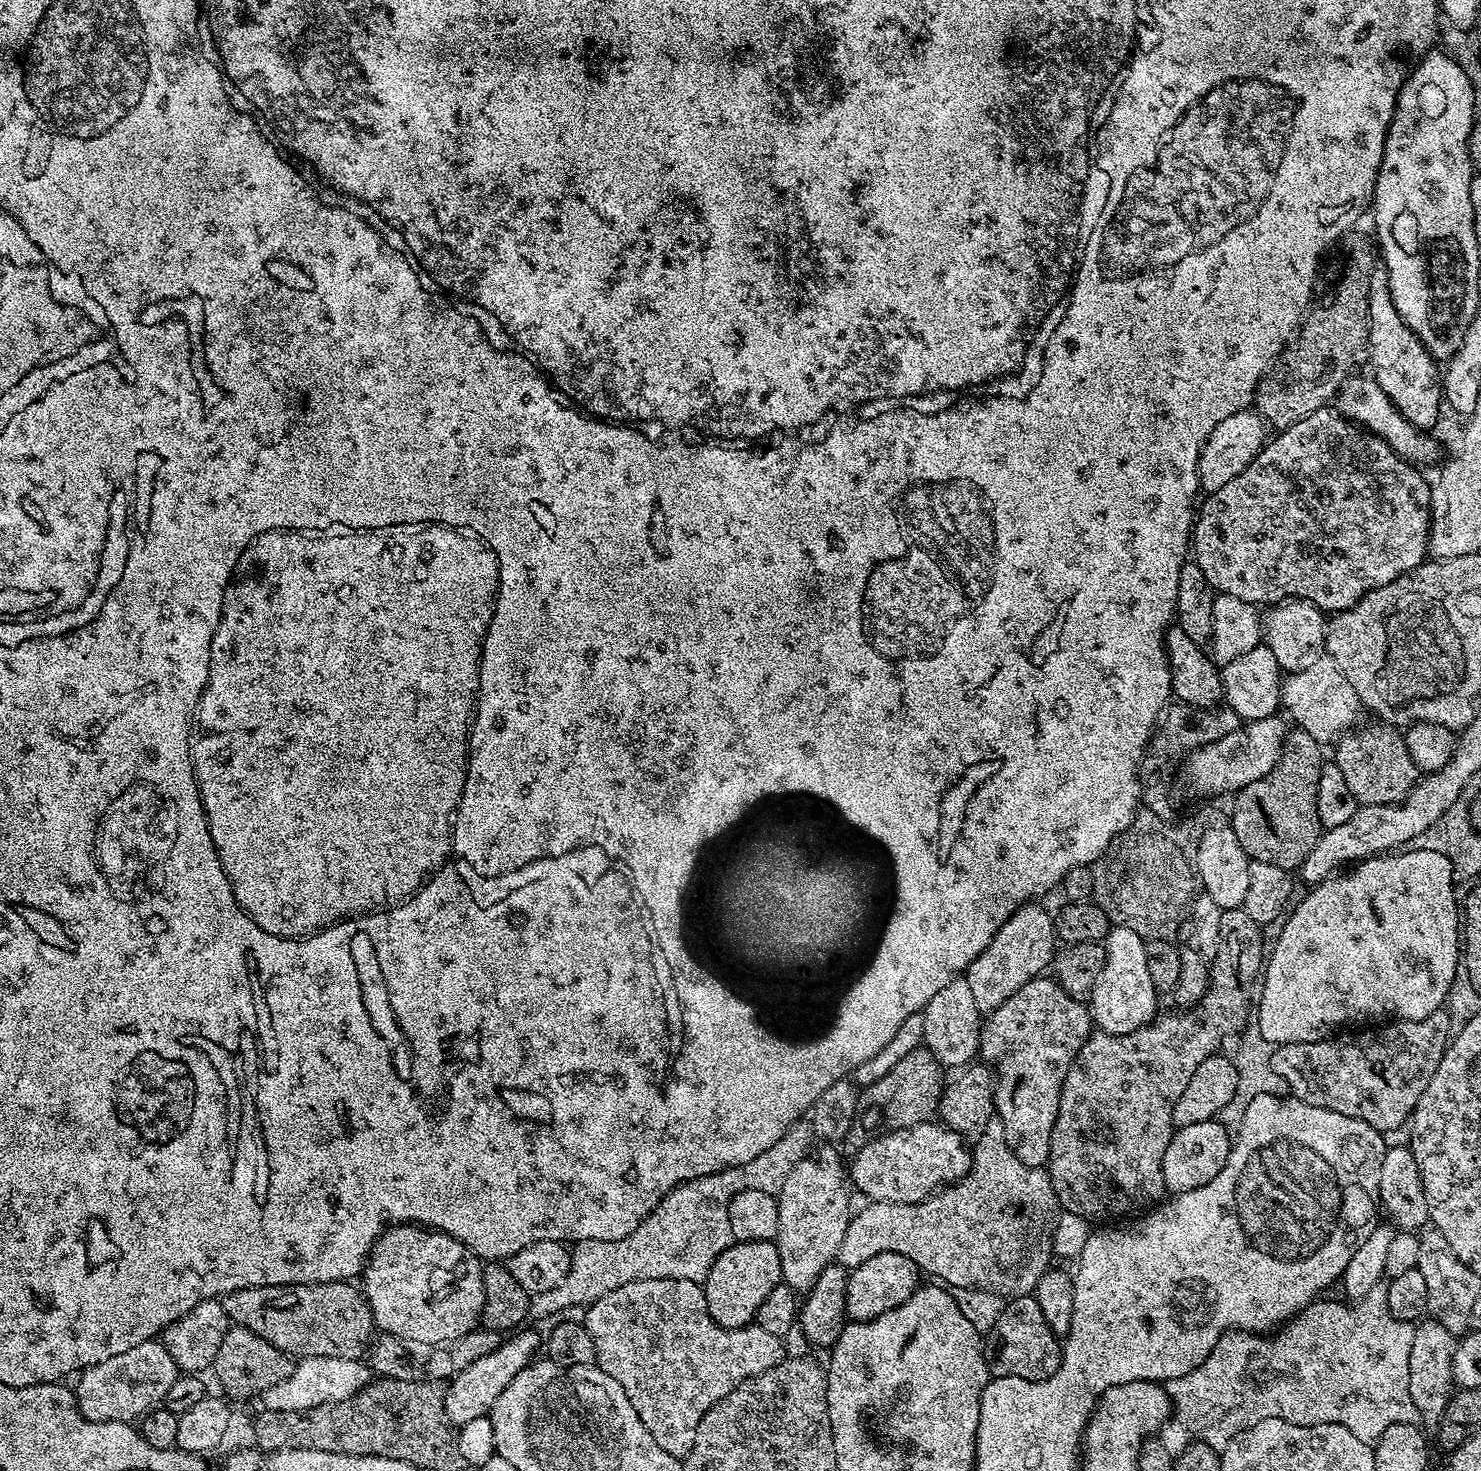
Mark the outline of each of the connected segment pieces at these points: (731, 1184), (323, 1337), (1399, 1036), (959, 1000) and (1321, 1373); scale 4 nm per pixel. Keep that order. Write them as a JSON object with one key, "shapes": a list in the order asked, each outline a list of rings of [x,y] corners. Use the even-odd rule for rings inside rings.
{"shapes":[[[[797,1122],[789,1125],[783,1136],[770,1148],[764,1150],[750,1162],[739,1164],[737,1167],[725,1168],[720,1172],[712,1172],[709,1176],[700,1176],[697,1180],[688,1180],[661,1198],[651,1213],[626,1238],[618,1238],[610,1242],[601,1240],[578,1240],[571,1245],[568,1272],[560,1284],[552,1290],[535,1293],[528,1301],[528,1310],[535,1316],[559,1317],[559,1312],[567,1308],[576,1308],[593,1304],[598,1298],[610,1294],[610,1290],[618,1290],[618,1286],[626,1286],[626,1282],[640,1279],[689,1279],[698,1285],[703,1285],[708,1276],[710,1266],[718,1258],[718,1254],[725,1252],[735,1243],[733,1231],[730,1228],[727,1205],[736,1193],[746,1190],[762,1190],[773,1194],[779,1193],[782,1182],[786,1180],[790,1170],[807,1157],[808,1142],[814,1138],[812,1127],[806,1122]]],[[[347,1280],[325,1284],[283,1284],[243,1288],[219,1297],[219,1301],[233,1325],[249,1328],[251,1332],[261,1336],[267,1344],[272,1344],[278,1351],[292,1358],[329,1356],[355,1360],[365,1355],[366,1345],[373,1339],[372,1311],[364,1300],[363,1291],[355,1283]]],[[[1441,1010],[1426,1014],[1426,1018],[1397,1019],[1395,1022],[1369,1027],[1367,1030],[1356,1030],[1353,1031],[1356,1032],[1353,1036],[1333,1035],[1331,1038],[1314,1042],[1277,1044],[1272,1049],[1273,1072],[1286,1080],[1289,1093],[1295,1099],[1310,1106],[1318,1106],[1322,1110],[1334,1110],[1338,1114],[1358,1118],[1366,1122],[1366,1126],[1382,1134],[1389,1134],[1388,1132],[1394,1131],[1395,1128],[1400,1128],[1403,1124],[1405,1127],[1409,1123],[1418,1098],[1422,1098],[1426,1086],[1430,1086],[1430,1078],[1434,1078],[1434,1070],[1438,1070],[1438,1062],[1442,1062],[1444,1051],[1448,1049],[1450,1037],[1454,1032],[1452,1023],[1453,1017],[1447,1011]]],[[[957,978],[942,986],[934,998],[922,1009],[924,1014],[923,1047],[934,1054],[934,1058],[945,1069],[963,1069],[973,1063],[980,1044],[982,1013],[974,1002],[967,979]]],[[[1324,1299],[1312,1301],[1314,1310],[1320,1310],[1324,1330],[1328,1326],[1328,1332],[1324,1332],[1320,1340],[1322,1354],[1314,1356],[1312,1362],[1306,1362],[1304,1358],[1294,1374],[1284,1374],[1284,1382],[1252,1382],[1252,1374],[1256,1374],[1258,1368],[1252,1368],[1250,1364],[1256,1362],[1246,1356],[1252,1356],[1250,1338],[1256,1337],[1257,1333],[1239,1330],[1225,1332],[1206,1362],[1190,1370],[1190,1374],[1167,1381],[1166,1391],[1172,1401],[1174,1415],[1158,1432],[1166,1450],[1179,1454],[1187,1445],[1199,1440],[1222,1450],[1239,1432],[1266,1418],[1282,1418],[1292,1424],[1341,1424],[1354,1434],[1354,1438],[1358,1438],[1358,1442],[1370,1445],[1375,1445],[1389,1426],[1416,1424],[1418,1413],[1414,1398],[1410,1398],[1413,1325],[1395,1316],[1392,1332],[1376,1332],[1380,1334],[1378,1348],[1374,1348],[1376,1354],[1364,1354],[1360,1358],[1362,1350],[1360,1346],[1354,1346],[1354,1318],[1348,1314],[1352,1304]],[[1328,1334],[1334,1334],[1334,1338],[1344,1342],[1336,1352],[1330,1352],[1330,1344],[1326,1346],[1326,1340],[1332,1338]]]]}

